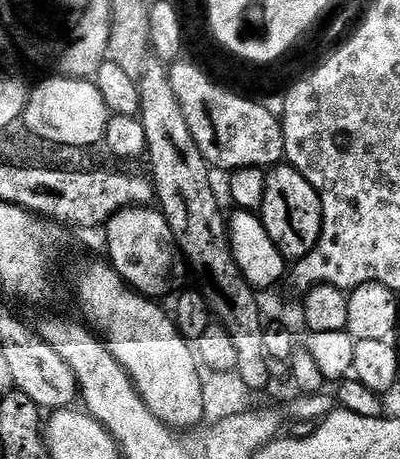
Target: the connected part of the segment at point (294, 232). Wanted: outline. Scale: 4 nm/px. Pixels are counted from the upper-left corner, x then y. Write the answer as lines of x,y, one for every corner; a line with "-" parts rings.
275,166
266,177
260,219
282,255
287,261
295,262
317,246
322,228
322,203
317,190
295,168

